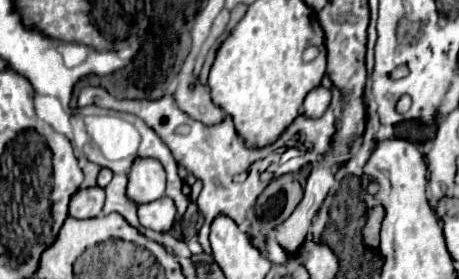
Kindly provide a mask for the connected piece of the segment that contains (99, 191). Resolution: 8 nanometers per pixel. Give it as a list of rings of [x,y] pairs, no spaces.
[[[92,186],[92,188],[80,188],[72,198],[70,198],[70,208],[68,214],[72,218],[96,218],[102,214],[104,206],[104,188]]]

